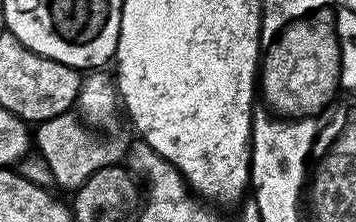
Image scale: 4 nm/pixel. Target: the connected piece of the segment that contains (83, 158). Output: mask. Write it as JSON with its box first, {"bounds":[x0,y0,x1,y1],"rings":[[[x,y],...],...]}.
{"bounds":[34,113,127,192],"rings":[[[64,113],[56,115],[52,119],[43,120],[37,125],[34,132],[34,144],[43,157],[48,166],[50,166],[51,173],[54,174],[57,187],[61,189],[64,187],[69,192],[80,188],[86,181],[88,181],[94,173],[106,166],[121,163],[127,155],[127,145],[125,141],[116,138],[114,134],[102,137],[96,135],[89,127],[80,126],[79,117],[75,113]]]}

